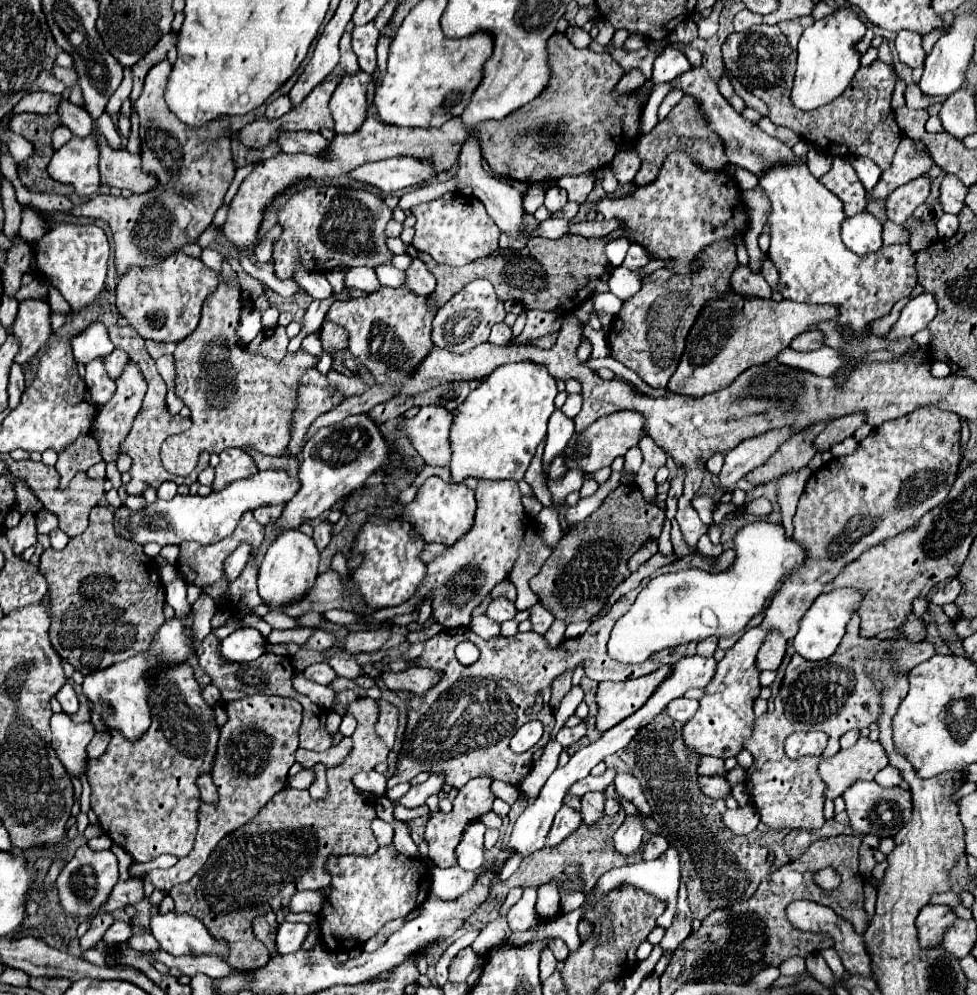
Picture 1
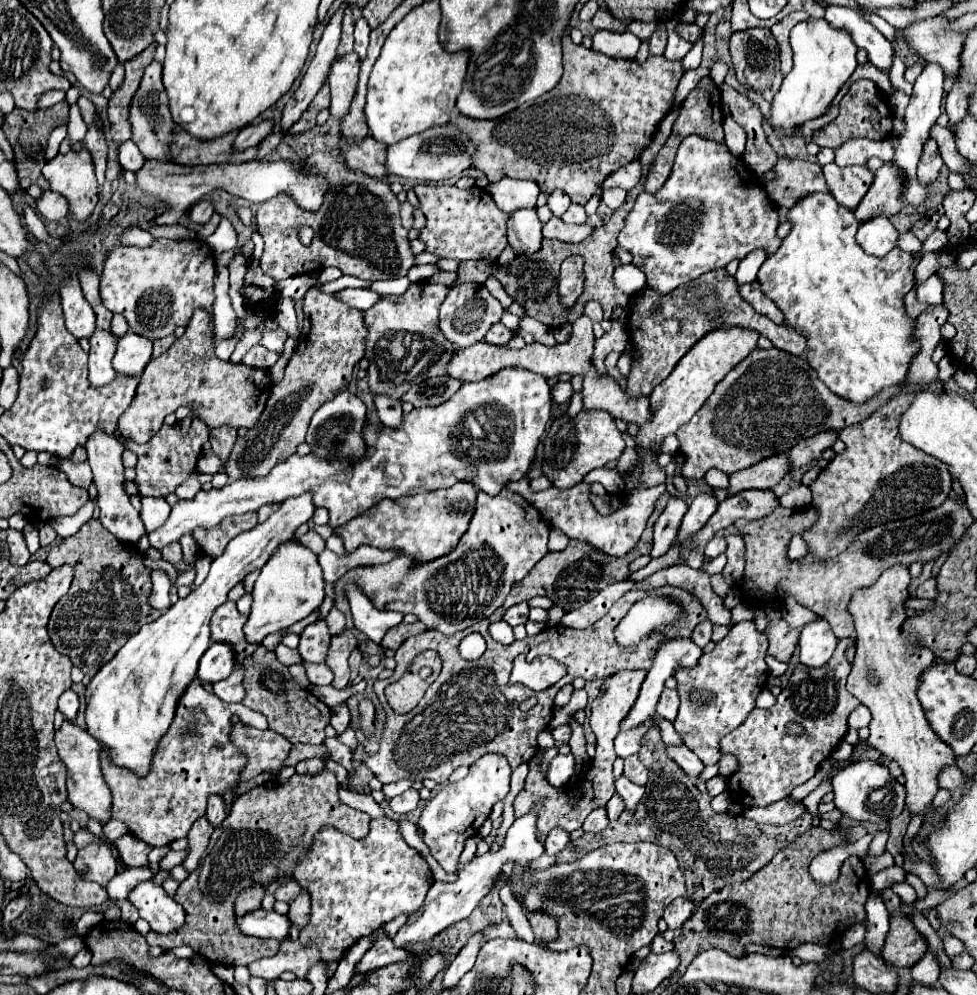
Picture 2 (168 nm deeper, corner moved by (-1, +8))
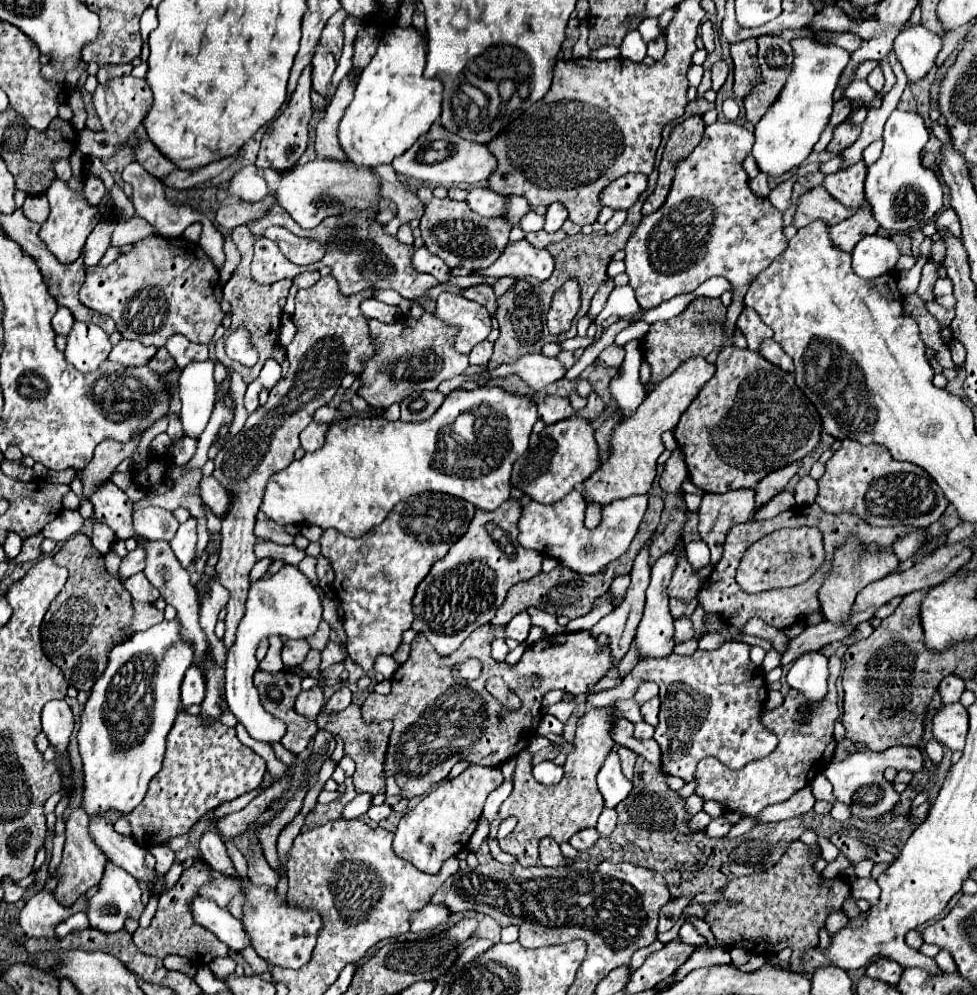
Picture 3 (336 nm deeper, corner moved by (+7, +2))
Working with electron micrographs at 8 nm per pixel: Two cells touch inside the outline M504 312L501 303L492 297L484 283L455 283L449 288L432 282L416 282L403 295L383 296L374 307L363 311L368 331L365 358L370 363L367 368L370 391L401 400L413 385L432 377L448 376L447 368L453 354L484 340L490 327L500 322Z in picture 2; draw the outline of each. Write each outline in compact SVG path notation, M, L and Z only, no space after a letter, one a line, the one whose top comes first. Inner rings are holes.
M416 282L403 295L383 296L374 307L363 311L368 331L365 358L370 363L367 378L373 394L401 400L413 385L432 377L448 376L449 362L459 350L439 327L439 308L448 291L445 285Z
M464 282L453 285L439 308L439 327L444 337L459 350L485 339L488 330L492 325L500 322L505 309L501 303L492 297L492 294L486 289L485 284L475 282Z

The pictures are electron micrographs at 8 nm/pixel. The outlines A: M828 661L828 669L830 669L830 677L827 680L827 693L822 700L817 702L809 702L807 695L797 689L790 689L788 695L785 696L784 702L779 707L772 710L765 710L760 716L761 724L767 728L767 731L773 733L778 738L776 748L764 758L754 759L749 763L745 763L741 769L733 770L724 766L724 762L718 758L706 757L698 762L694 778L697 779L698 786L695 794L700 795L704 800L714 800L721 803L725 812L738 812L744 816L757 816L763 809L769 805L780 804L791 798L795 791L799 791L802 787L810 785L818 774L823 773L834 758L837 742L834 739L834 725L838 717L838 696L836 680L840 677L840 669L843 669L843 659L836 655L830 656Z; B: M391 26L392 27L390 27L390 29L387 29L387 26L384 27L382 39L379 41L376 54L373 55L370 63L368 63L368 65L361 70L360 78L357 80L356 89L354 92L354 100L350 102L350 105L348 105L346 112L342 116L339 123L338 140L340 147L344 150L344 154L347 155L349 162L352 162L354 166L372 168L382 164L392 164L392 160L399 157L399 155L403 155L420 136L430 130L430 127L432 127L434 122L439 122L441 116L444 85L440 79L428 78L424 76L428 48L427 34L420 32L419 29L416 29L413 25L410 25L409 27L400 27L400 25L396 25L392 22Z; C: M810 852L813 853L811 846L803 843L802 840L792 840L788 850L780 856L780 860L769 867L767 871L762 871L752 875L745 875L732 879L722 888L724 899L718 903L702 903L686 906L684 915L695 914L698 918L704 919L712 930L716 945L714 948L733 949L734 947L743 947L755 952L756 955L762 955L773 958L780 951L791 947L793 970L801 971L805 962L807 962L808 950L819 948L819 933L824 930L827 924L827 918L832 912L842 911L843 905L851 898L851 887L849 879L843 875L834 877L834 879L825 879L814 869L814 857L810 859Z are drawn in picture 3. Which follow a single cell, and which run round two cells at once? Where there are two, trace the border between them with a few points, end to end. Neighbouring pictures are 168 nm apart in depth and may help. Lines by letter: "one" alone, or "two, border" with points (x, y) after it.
A: one
B: one
C: one

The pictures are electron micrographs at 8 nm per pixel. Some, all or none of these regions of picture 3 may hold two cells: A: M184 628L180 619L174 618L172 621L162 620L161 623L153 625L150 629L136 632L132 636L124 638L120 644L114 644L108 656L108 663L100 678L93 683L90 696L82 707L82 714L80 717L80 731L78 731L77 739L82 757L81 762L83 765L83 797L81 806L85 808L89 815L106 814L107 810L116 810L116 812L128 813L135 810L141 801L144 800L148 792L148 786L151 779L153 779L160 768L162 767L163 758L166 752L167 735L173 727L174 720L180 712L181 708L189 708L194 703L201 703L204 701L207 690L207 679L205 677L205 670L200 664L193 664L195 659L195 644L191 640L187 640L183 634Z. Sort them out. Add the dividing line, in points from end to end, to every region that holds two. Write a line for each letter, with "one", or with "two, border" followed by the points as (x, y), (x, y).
A: two, border (192, 663), (185, 671), (181, 680), (180, 699), (183, 707)

